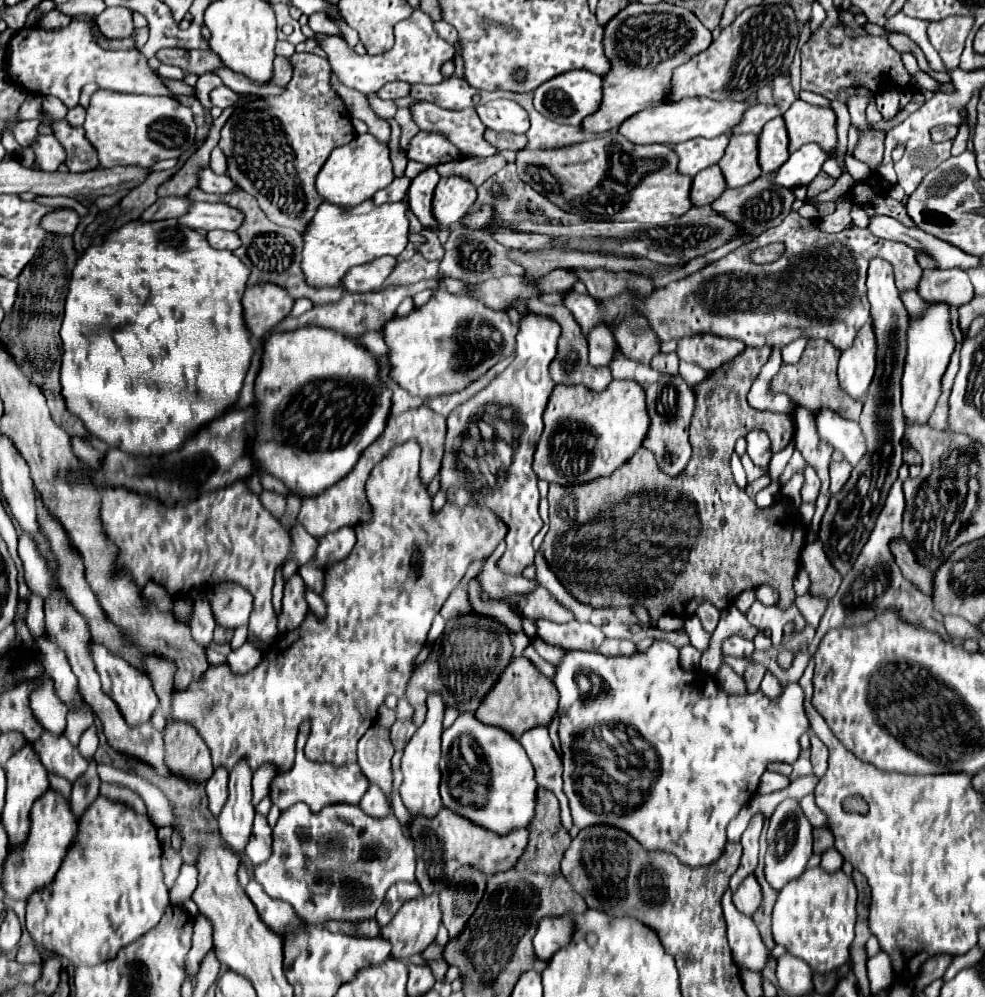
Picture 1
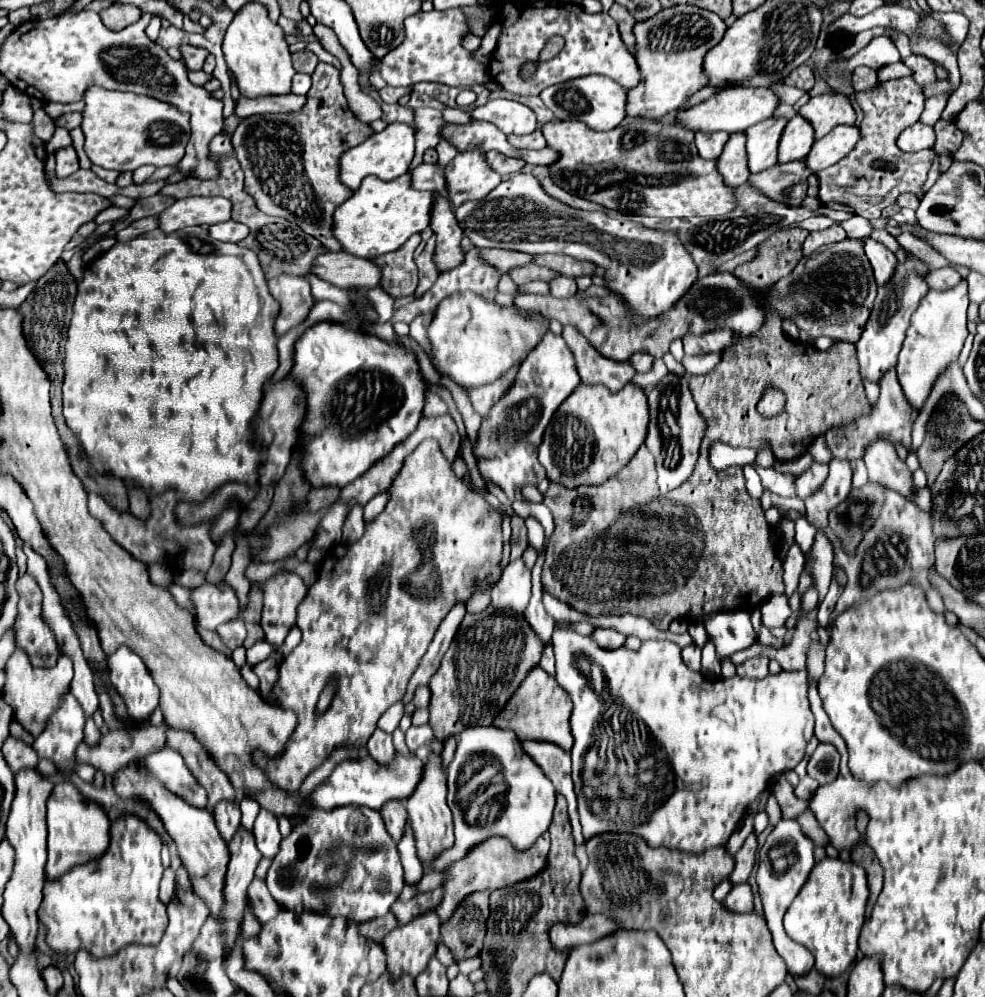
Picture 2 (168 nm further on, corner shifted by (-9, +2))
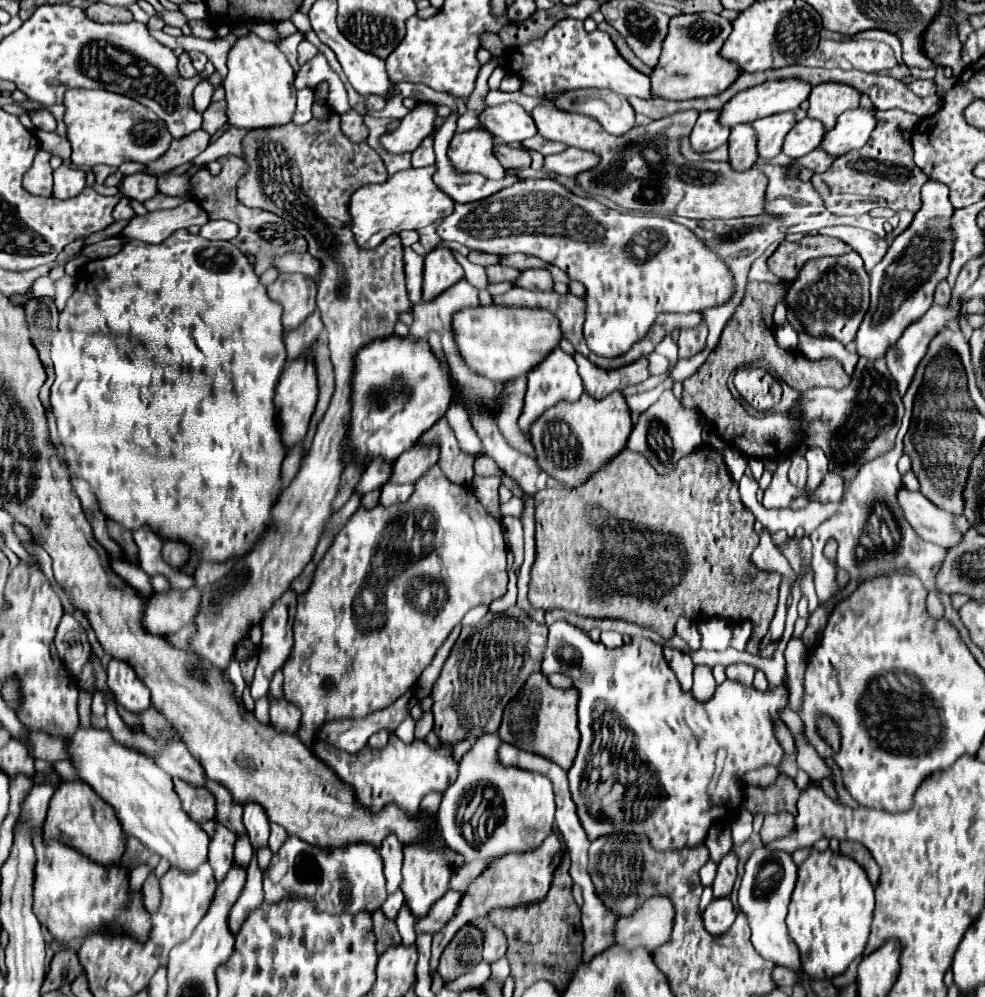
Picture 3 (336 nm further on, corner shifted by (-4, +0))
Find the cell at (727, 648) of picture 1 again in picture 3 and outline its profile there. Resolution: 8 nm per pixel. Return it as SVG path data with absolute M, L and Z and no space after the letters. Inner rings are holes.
M710 618L698 626L702 634L702 648L706 650L726 650L732 640L732 624L720 618Z

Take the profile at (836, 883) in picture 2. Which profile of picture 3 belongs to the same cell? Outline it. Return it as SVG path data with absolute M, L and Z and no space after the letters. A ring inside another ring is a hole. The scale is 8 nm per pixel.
M810 850L810 856L798 866L798 882L792 892L790 910L786 916L788 932L796 942L796 946L800 948L802 972L806 972L810 978L816 980L844 974L850 962L864 952L872 926L872 914L874 914L874 886L870 884L864 868L852 858L842 856L840 852Z

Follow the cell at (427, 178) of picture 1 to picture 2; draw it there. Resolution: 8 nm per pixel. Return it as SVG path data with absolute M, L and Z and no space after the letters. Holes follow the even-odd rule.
M435 194L435 206L431 210L431 230L437 236L437 248L435 248L435 264L439 272L455 268L459 262L463 262L463 250L459 248L459 242L463 238L463 230L455 222L453 206L447 198L441 194Z

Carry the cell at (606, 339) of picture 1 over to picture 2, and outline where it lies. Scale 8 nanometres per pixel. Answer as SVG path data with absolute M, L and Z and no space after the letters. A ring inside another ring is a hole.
M635 352L635 354L631 354L629 362L631 362L631 366L635 366L637 372L647 372L647 370L651 368L651 364L653 364L653 356L649 356L649 354L641 354L641 352Z

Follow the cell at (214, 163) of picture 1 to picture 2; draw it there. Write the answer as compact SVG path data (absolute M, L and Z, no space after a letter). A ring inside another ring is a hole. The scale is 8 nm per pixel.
M217 134L211 144L209 144L209 150L213 154L233 154L233 146L231 146L231 140L223 134Z

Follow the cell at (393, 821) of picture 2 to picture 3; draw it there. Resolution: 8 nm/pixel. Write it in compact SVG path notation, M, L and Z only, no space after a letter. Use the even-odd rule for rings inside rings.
M388 836L380 846L380 856L384 860L384 876L386 876L386 890L392 894L398 890L402 882L402 846L396 836Z

